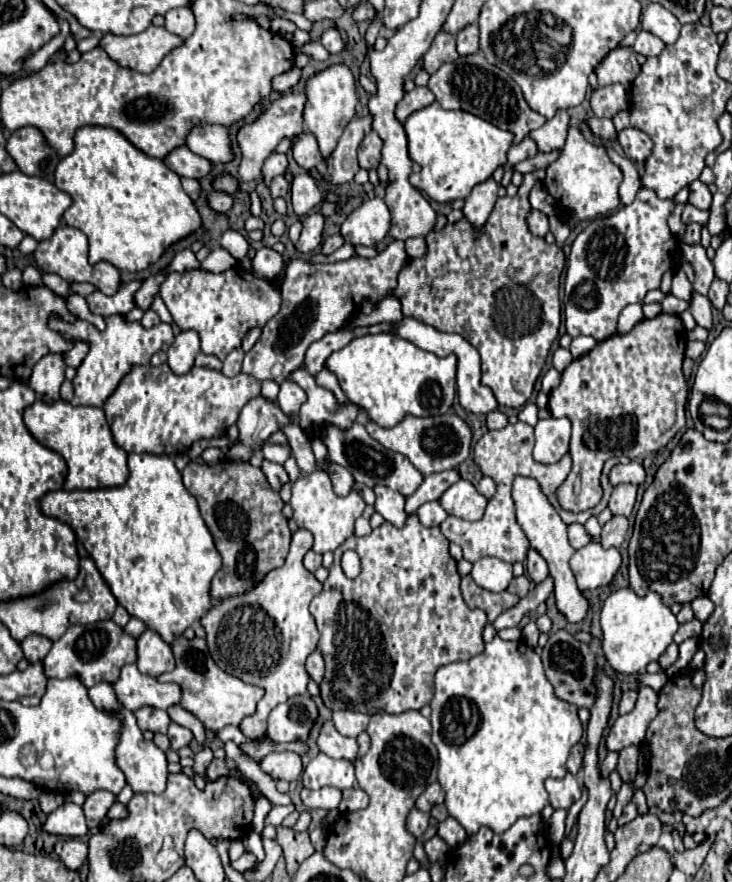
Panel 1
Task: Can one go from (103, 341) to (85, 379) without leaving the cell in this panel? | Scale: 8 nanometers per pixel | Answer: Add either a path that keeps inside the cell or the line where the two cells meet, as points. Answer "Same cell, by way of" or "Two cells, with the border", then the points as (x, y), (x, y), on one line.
Same cell, by way of (84, 378)

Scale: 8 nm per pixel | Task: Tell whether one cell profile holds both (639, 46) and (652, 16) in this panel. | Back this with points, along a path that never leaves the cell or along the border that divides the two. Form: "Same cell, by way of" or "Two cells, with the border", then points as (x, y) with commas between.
Two cells, with the border (640, 28), (642, 30), (645, 30), (646, 32), (651, 32), (652, 34), (654, 34), (654, 36), (660, 38), (660, 40), (663, 40), (667, 45)

